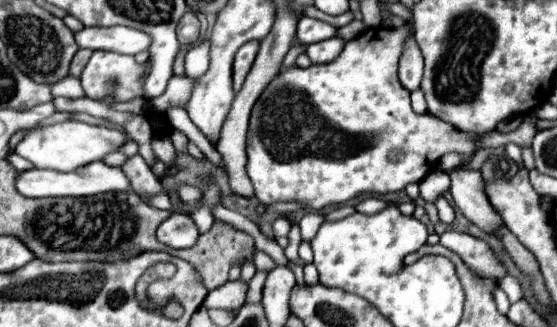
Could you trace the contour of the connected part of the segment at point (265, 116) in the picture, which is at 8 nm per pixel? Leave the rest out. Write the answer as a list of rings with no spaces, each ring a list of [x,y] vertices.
[[[406,22],[400,28],[384,28],[384,26],[376,26],[376,28],[368,28],[364,30],[366,34],[360,34],[358,38],[346,42],[342,54],[330,62],[330,64],[322,64],[322,66],[310,66],[306,70],[292,66],[288,70],[282,70],[276,80],[272,80],[272,84],[264,90],[262,98],[254,104],[254,122],[250,122],[250,140],[246,142],[246,156],[248,156],[248,164],[246,164],[246,172],[248,178],[254,184],[254,192],[258,202],[262,204],[272,204],[278,200],[298,200],[304,202],[310,210],[322,210],[326,206],[336,206],[336,204],[344,204],[350,198],[358,196],[358,194],[386,194],[386,192],[398,192],[404,190],[408,184],[412,182],[420,182],[430,170],[432,166],[448,152],[456,152],[462,156],[462,166],[468,164],[472,160],[472,156],[478,150],[478,142],[484,134],[474,134],[474,132],[460,132],[456,128],[452,128],[450,124],[444,124],[442,120],[436,120],[434,116],[428,114],[416,114],[410,106],[410,92],[400,84],[398,80],[398,60],[404,52],[404,42],[408,40],[408,36],[414,34],[414,26],[410,22]]]

